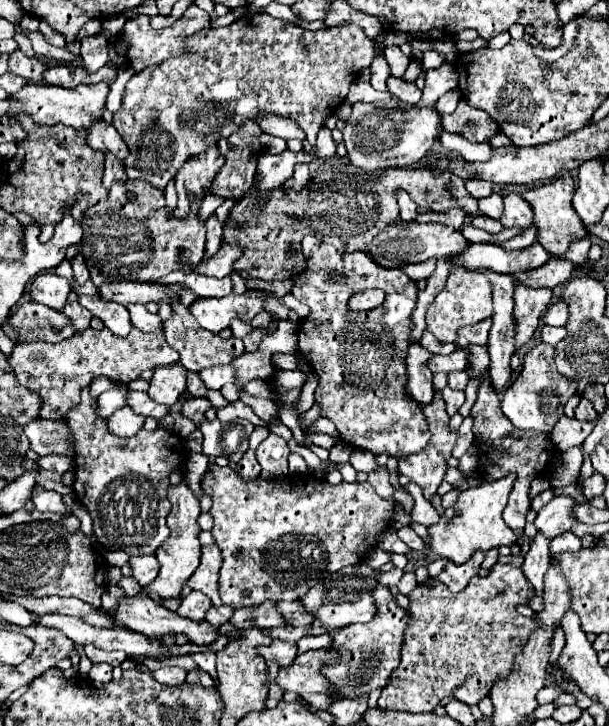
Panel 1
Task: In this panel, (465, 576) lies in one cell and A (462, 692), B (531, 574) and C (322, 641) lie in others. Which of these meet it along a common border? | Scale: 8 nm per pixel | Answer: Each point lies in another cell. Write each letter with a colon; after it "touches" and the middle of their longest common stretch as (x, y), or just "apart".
A: touches (448, 587)
B: apart
C: apart

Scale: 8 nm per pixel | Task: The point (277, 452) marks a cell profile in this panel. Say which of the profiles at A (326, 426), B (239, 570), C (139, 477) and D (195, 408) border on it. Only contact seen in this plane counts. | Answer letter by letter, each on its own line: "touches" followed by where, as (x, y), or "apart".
A: apart
B: touches (273, 479)
C: apart
D: apart

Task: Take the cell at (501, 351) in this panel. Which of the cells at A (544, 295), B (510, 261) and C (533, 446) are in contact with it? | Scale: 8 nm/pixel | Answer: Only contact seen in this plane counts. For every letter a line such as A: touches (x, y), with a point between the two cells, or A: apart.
A: touches (512, 318)
B: touches (494, 271)
C: touches (488, 371)

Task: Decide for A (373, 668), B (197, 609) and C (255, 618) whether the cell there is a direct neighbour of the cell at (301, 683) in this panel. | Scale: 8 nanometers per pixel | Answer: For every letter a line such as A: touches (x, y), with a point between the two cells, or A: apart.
A: touches (329, 664)
B: apart
C: apart

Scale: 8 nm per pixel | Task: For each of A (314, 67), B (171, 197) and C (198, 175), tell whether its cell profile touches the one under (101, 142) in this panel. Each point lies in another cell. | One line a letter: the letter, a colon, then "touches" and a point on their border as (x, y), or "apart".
A: touches (122, 140)
B: apart
C: apart

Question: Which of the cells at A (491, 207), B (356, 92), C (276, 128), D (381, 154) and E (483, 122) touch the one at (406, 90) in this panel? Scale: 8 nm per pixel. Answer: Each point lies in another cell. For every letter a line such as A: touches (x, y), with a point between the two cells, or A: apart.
A: apart
B: touches (392, 95)
C: apart
D: touches (409, 102)
E: apart

